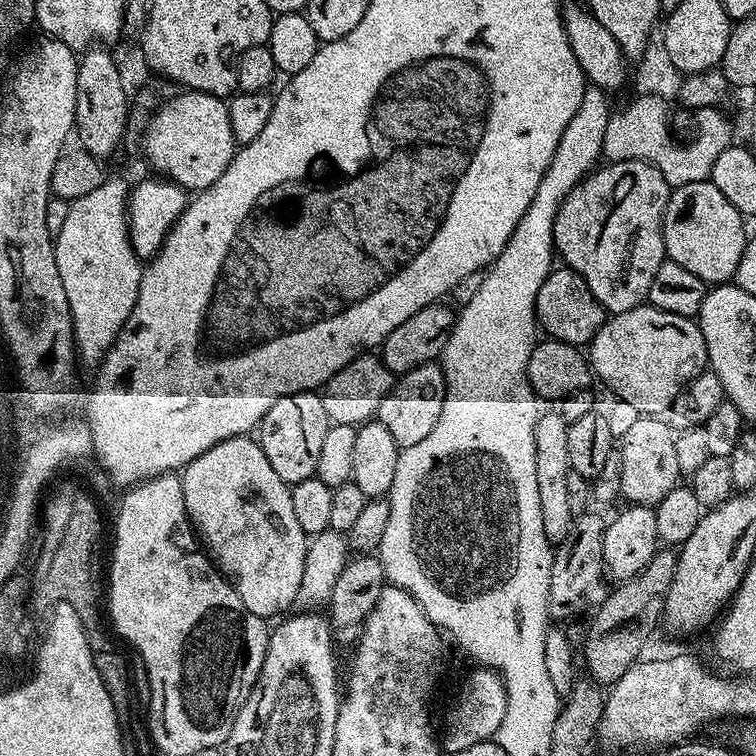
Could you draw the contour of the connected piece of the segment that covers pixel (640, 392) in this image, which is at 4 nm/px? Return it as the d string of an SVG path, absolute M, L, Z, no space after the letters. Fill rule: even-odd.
M641 306L632 308L629 312L609 315L591 340L591 348L590 368L595 379L597 376L618 399L625 400L636 414L667 413L674 398L699 372L705 371L708 363L706 342L702 338L699 323L693 317L670 314L666 310L651 306Z

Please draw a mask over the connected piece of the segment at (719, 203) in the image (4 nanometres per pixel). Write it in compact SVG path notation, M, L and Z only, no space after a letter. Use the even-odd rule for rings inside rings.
M711 179L672 188L664 211L664 251L667 259L678 262L682 270L690 270L690 274L704 281L705 285L715 286L731 281L738 270L738 262L742 262L742 250L746 243L744 224L745 217L730 206L729 200L718 191L718 186L712 184Z

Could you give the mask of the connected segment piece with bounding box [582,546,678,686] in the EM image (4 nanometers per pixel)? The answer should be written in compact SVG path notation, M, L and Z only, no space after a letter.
M661 547L654 555L652 561L644 567L638 574L634 574L634 578L617 583L615 587L609 591L609 594L599 608L595 609L594 615L591 617L590 628L586 634L587 640L584 644L584 656L582 652L582 660L586 662L587 668L590 670L591 679L600 686L611 686L616 683L618 678L622 678L622 674L626 674L626 670L630 670L630 666L641 659L644 643L648 640L648 635L656 628L656 623L661 623L664 614L664 603L666 602L666 594L670 590L670 582L674 582L674 572L678 570L678 555L671 547Z

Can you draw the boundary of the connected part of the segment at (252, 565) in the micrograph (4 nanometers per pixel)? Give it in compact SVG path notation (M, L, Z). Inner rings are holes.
M246 435L218 442L218 446L184 465L180 481L193 529L212 563L223 572L238 598L242 598L242 606L246 606L250 614L265 618L287 613L287 608L296 604L298 586L302 586L302 566L306 562L309 537L305 536L302 526L298 526L294 515L291 487L278 478L274 466L270 466L270 458L266 458L259 439Z

